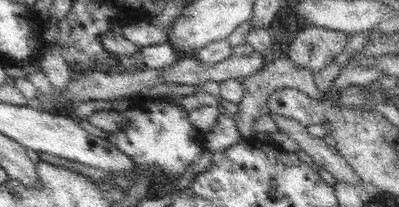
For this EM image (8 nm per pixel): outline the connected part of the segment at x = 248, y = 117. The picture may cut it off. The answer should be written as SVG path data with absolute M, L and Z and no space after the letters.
M289 56L283 57L283 59L279 58L267 61L263 66L263 69L255 73L255 75L240 78L240 84L245 90L245 93L241 98L241 101L238 103L239 111L237 111L237 114L233 115L233 117L243 140L250 140L255 136L256 133L255 130L253 130L253 123L255 119L259 119L261 114L265 113L265 107L268 103L269 96L271 95L271 92L275 91L277 88L289 86L298 89L309 97L317 100L324 100L325 97L327 97L327 95L319 91L314 84L313 70L295 64L295 62L291 61Z

